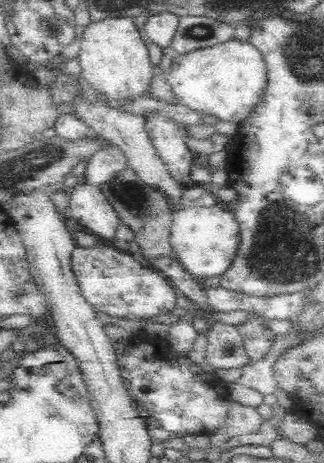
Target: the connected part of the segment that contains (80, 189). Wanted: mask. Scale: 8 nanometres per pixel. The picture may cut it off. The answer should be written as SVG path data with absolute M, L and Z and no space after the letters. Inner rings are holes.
M77 184L74 188L68 190L70 201L66 208L66 216L74 218L80 224L86 226L90 232L98 234L104 238L112 239L118 227L122 224L116 209L111 205L111 202L106 198L99 185Z

